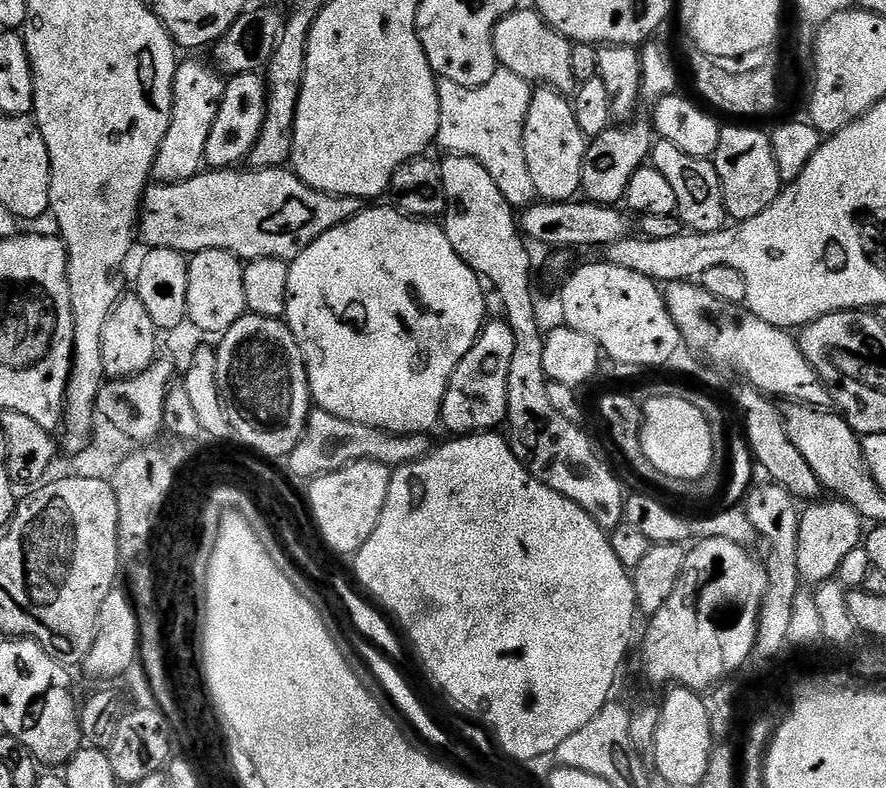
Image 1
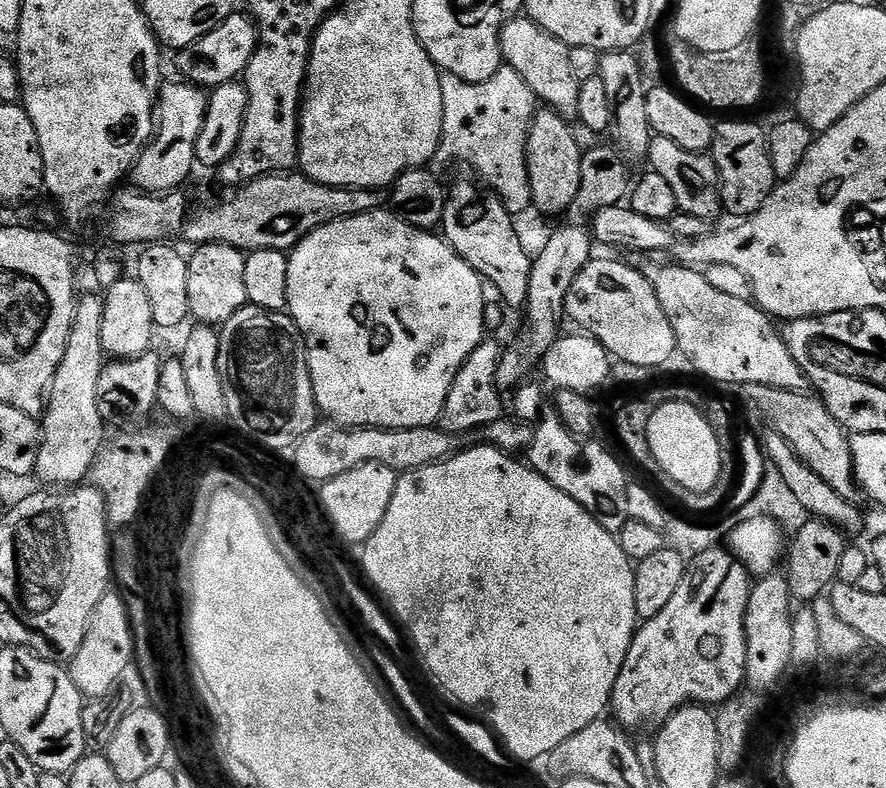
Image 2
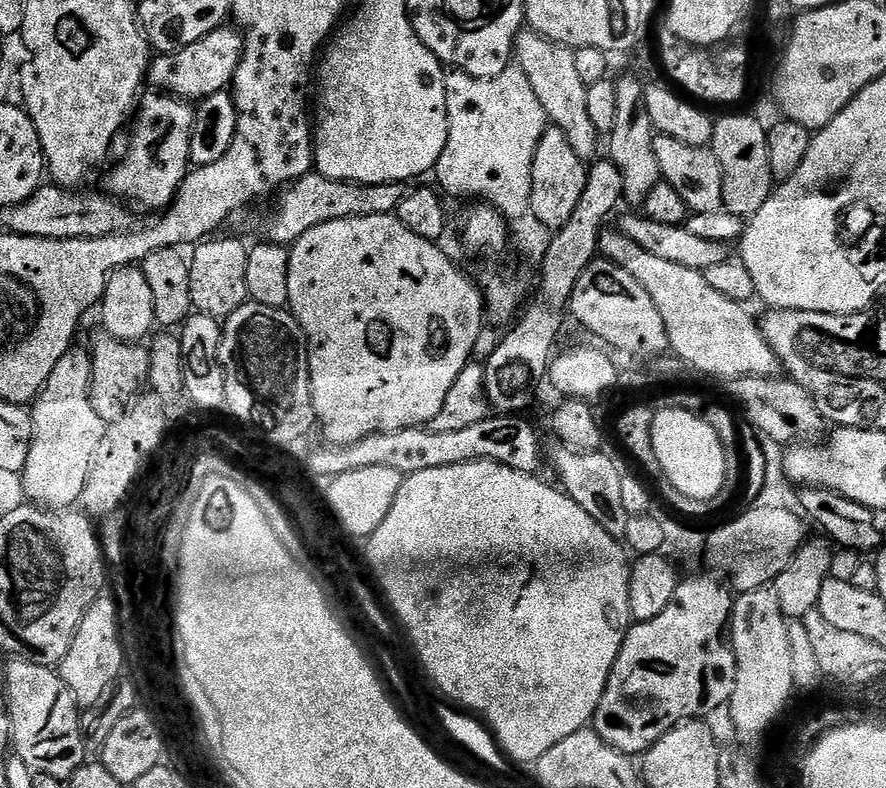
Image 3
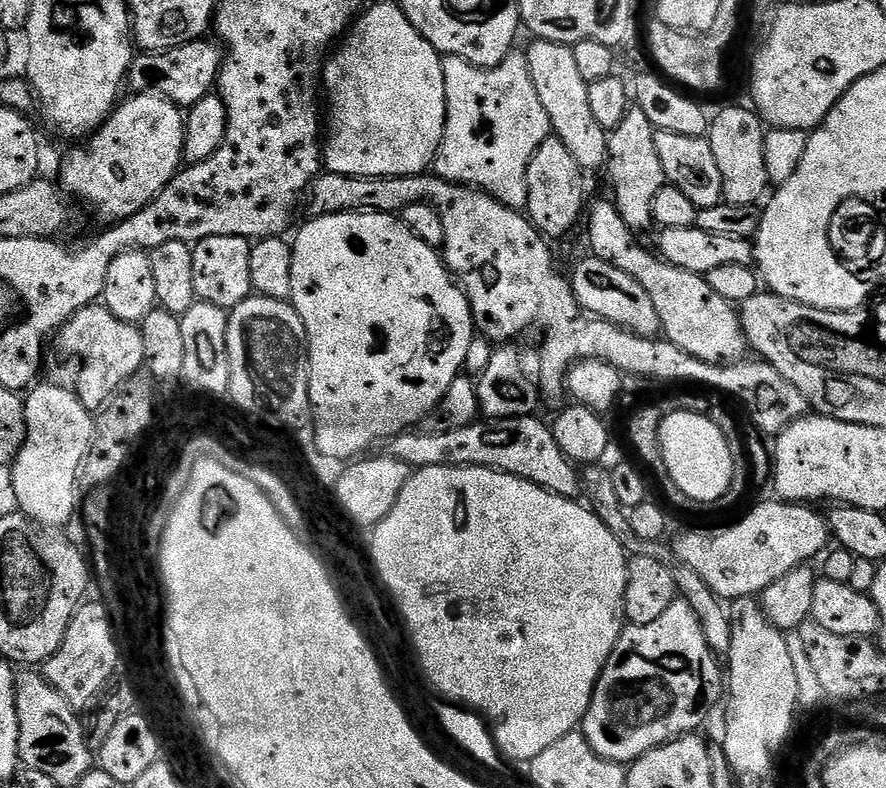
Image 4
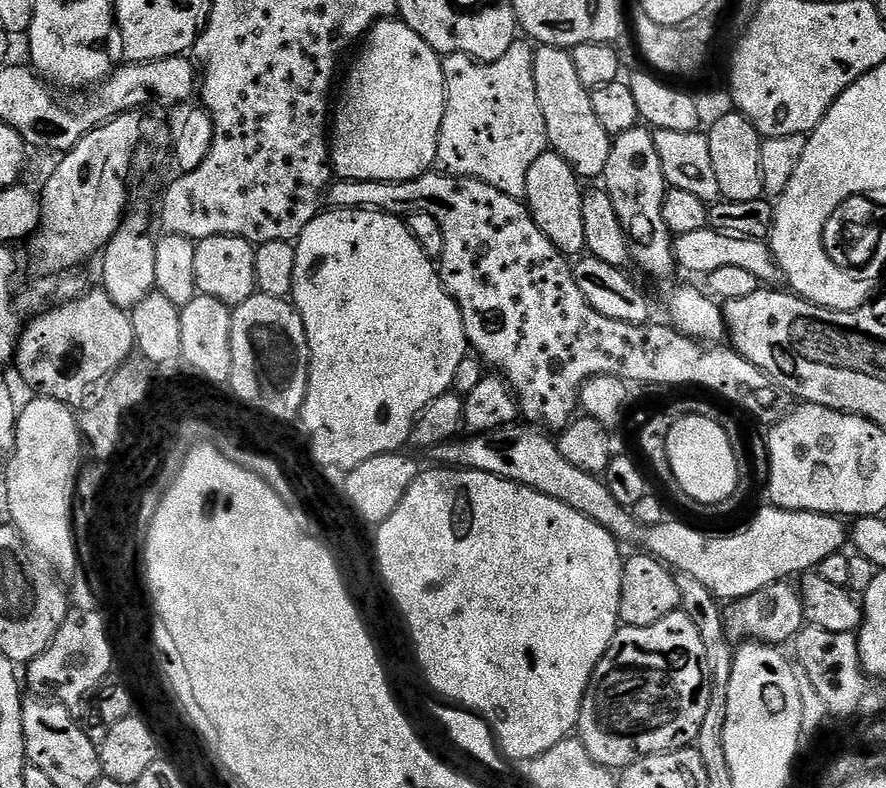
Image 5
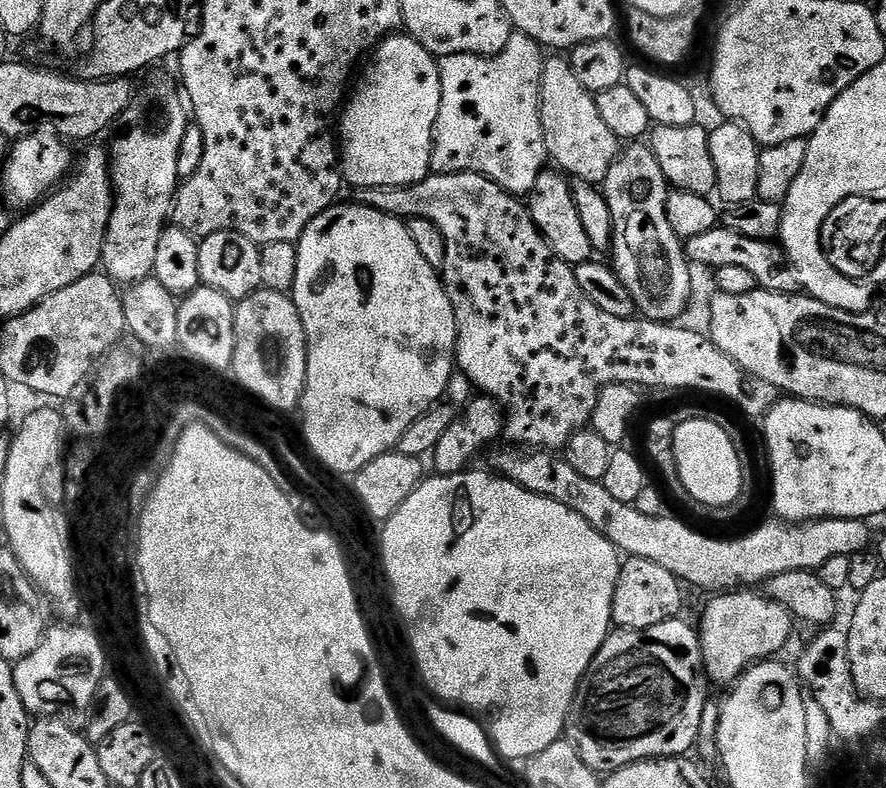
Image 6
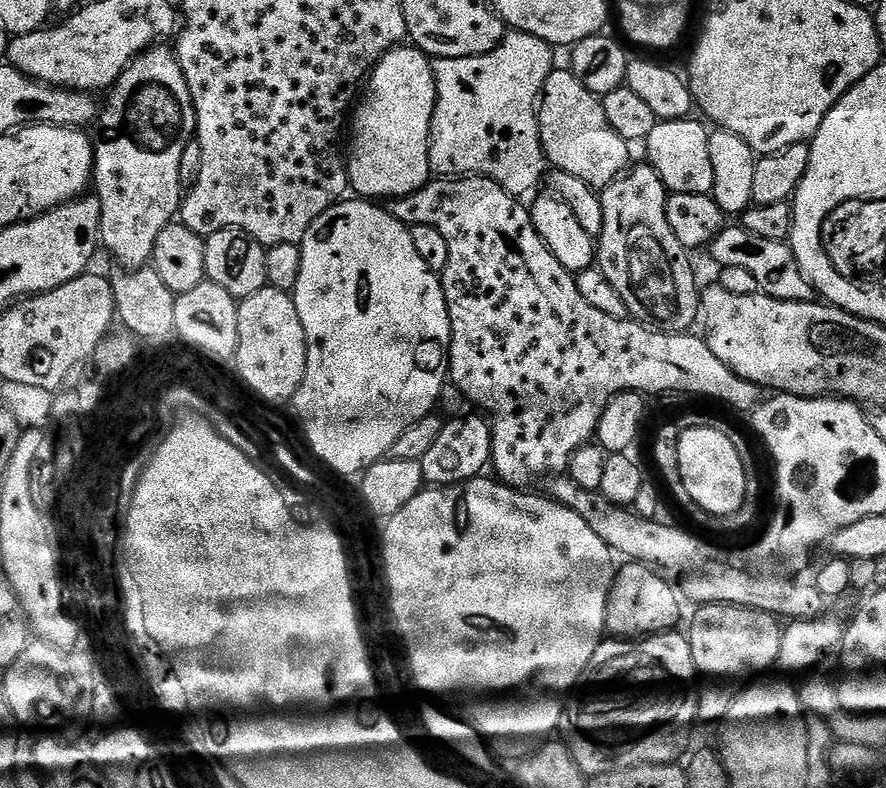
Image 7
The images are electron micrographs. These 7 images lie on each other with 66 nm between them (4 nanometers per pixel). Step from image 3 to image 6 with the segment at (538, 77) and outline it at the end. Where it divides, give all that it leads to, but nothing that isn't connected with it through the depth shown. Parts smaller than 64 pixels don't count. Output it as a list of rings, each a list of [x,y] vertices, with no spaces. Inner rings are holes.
[[[563,55],[553,56],[556,56],[553,60],[552,57],[545,59],[544,73],[540,83],[540,117],[549,161],[569,177],[585,180],[597,186],[603,185],[606,174],[610,174],[610,166],[614,166],[614,162],[621,154],[622,142],[607,128],[606,122],[602,122],[601,116],[598,115],[595,95],[587,92],[582,82],[574,78],[571,63],[565,57],[564,60],[560,57]]]

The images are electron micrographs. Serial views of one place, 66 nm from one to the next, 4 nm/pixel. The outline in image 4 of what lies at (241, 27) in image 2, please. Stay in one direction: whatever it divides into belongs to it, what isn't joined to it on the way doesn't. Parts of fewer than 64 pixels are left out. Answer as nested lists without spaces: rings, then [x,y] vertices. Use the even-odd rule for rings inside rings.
[[[201,38],[183,44],[181,48],[172,48],[169,52],[150,52],[140,54],[135,57],[128,71],[127,87],[138,96],[157,96],[163,100],[169,100],[181,110],[189,110],[199,100],[206,99],[208,95],[217,87],[220,79],[220,65],[222,63],[222,48],[219,43],[211,39]]]

